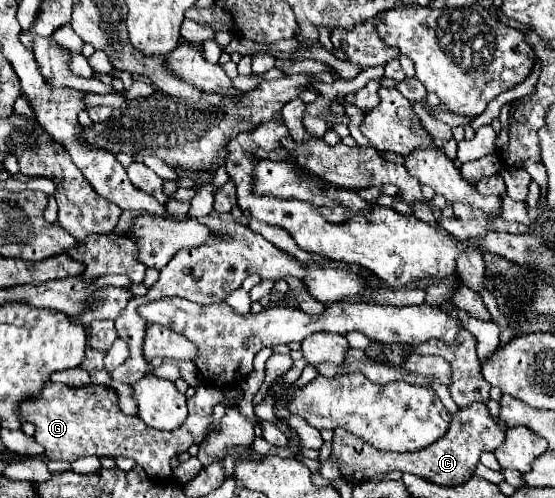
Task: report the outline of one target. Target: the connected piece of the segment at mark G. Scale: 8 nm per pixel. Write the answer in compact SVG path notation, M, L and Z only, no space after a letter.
M47 383L41 391L41 399L31 399L23 405L23 421L31 421L37 427L35 441L45 447L45 455L51 461L65 459L69 463L87 457L131 457L143 467L143 471L153 481L165 481L171 477L171 459L187 451L195 441L201 443L209 423L213 407L221 401L221 389L213 385L197 385L197 393L187 399L189 417L175 431L159 431L143 425L139 417L125 415L117 405L117 395L111 387L105 385L87 385L87 387L67 387L59 383Z

